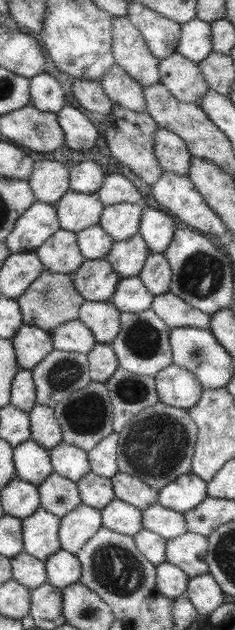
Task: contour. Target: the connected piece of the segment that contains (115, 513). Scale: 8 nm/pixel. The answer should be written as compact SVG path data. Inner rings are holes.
M113 499L101 512L103 526L112 531L135 536L144 527L143 510L121 499Z

